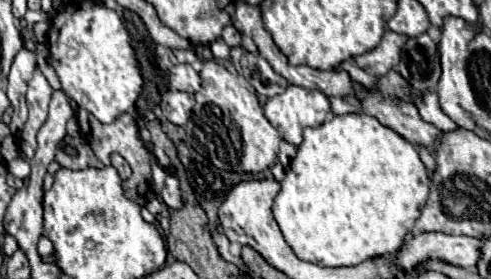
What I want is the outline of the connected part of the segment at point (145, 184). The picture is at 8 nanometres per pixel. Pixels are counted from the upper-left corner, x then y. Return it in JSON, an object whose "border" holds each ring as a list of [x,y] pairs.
{"border":[[[79,109],[77,111],[77,121],[79,121],[79,131],[83,135],[83,139],[89,143],[89,147],[93,149],[93,153],[97,155],[97,159],[103,163],[103,165],[109,165],[109,155],[113,151],[117,151],[133,169],[133,175],[131,179],[123,181],[123,189],[125,189],[125,197],[129,197],[131,201],[137,201],[137,203],[145,203],[145,193],[149,191],[151,187],[151,153],[145,149],[141,137],[139,137],[139,129],[137,129],[137,123],[135,119],[129,115],[129,113],[123,113],[119,115],[113,123],[109,125],[103,125],[101,121],[97,121],[89,111],[85,109]]]}

